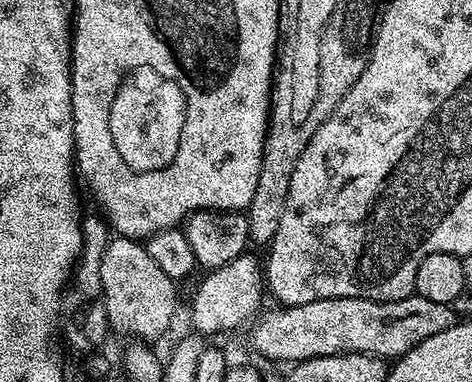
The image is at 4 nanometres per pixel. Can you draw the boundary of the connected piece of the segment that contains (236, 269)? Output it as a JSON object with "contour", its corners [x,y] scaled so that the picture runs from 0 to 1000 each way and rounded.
{"contour":[[[532,665],[496,675],[496,686],[479,686],[468,702],[451,702],[434,723],[441,725],[417,749],[407,775],[405,856],[426,877],[451,885],[506,848],[523,851],[553,814],[559,775],[564,785],[564,712],[553,683],[549,691]]]}

